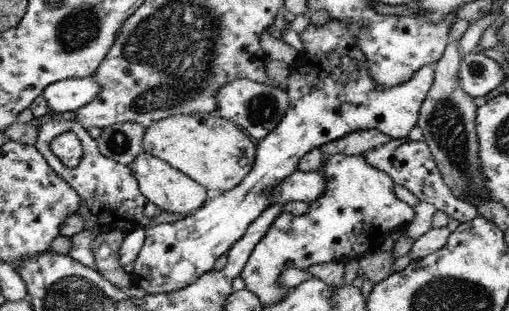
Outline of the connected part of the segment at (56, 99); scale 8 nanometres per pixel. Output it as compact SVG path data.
M92 75L82 78L69 78L53 82L42 90L50 113L74 112L90 100L94 100L100 92L100 86Z

